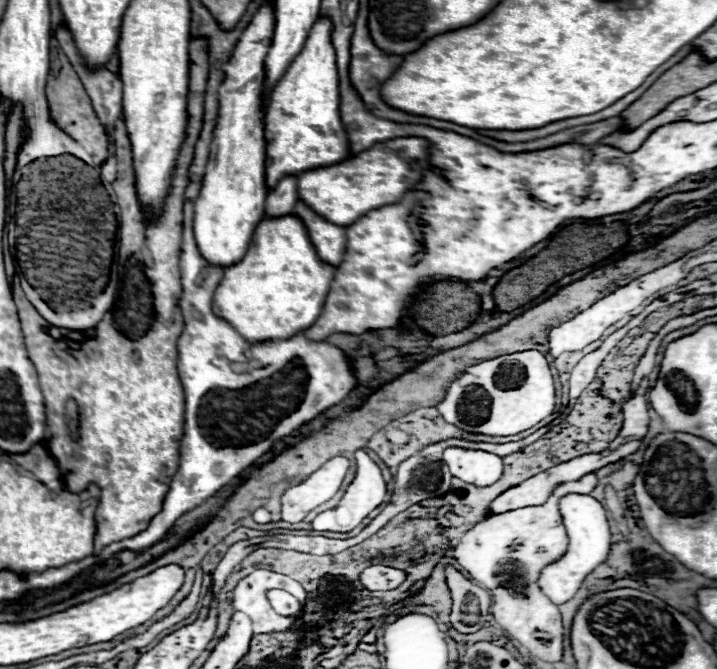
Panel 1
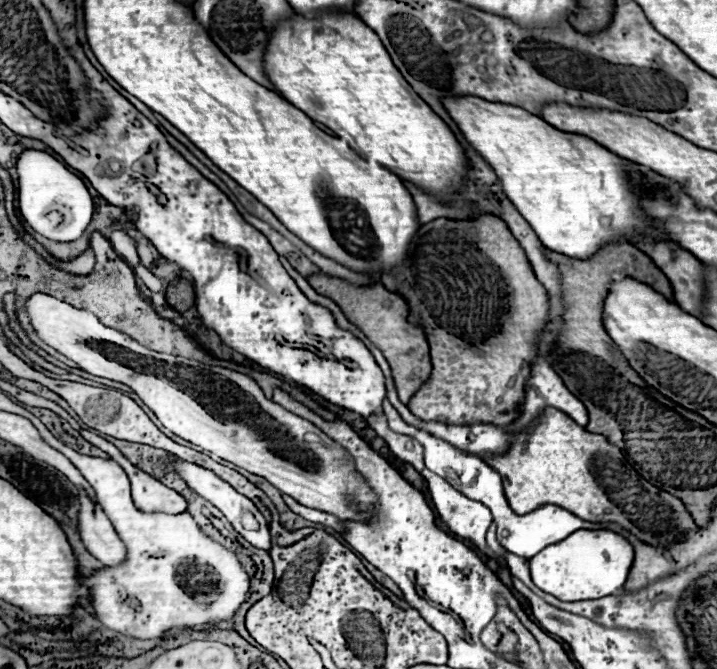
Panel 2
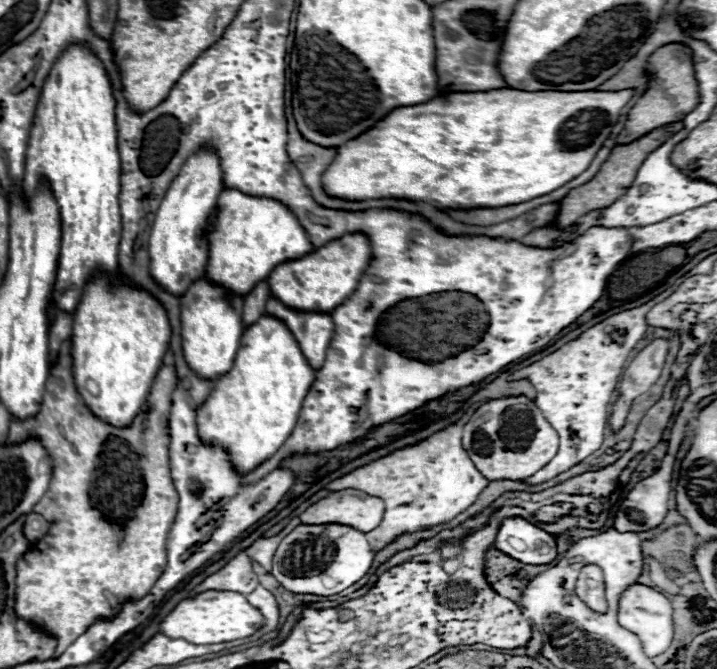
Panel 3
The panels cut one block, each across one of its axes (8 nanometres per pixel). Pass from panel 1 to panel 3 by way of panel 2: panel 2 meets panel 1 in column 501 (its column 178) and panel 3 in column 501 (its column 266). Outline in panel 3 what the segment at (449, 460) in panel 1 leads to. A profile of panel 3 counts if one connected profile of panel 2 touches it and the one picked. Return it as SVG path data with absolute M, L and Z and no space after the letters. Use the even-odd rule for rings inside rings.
M524 518L502 520L496 548L524 564L552 564L558 556L556 540Z

